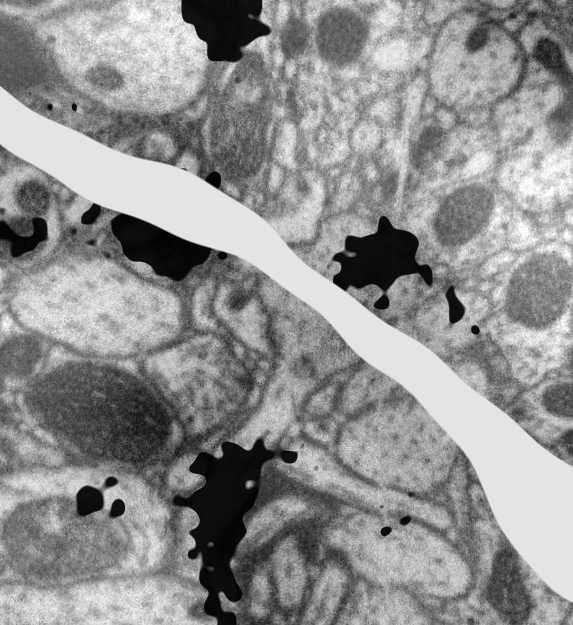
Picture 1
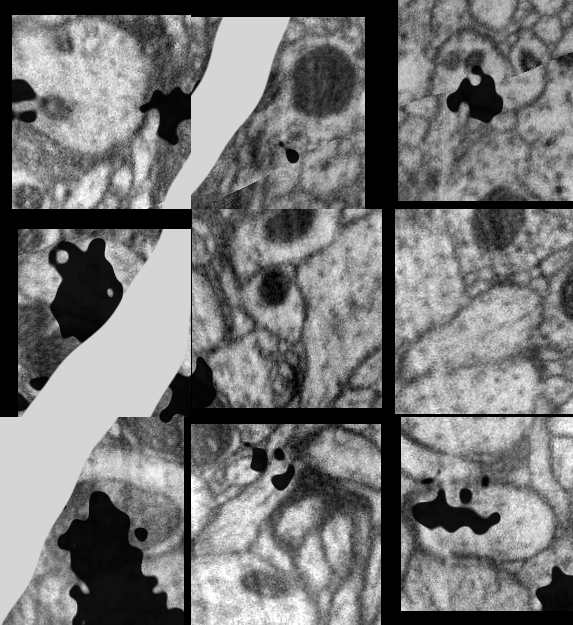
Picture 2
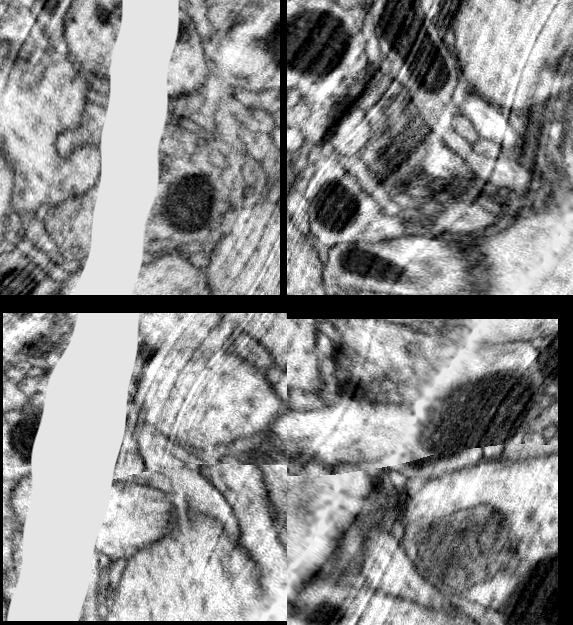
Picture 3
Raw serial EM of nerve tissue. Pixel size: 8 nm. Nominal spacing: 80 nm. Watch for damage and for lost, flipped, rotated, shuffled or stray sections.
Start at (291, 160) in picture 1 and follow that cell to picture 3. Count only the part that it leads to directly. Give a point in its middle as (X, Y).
(351, 135)

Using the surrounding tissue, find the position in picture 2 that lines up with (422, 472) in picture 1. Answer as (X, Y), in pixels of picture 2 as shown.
(499, 434)

